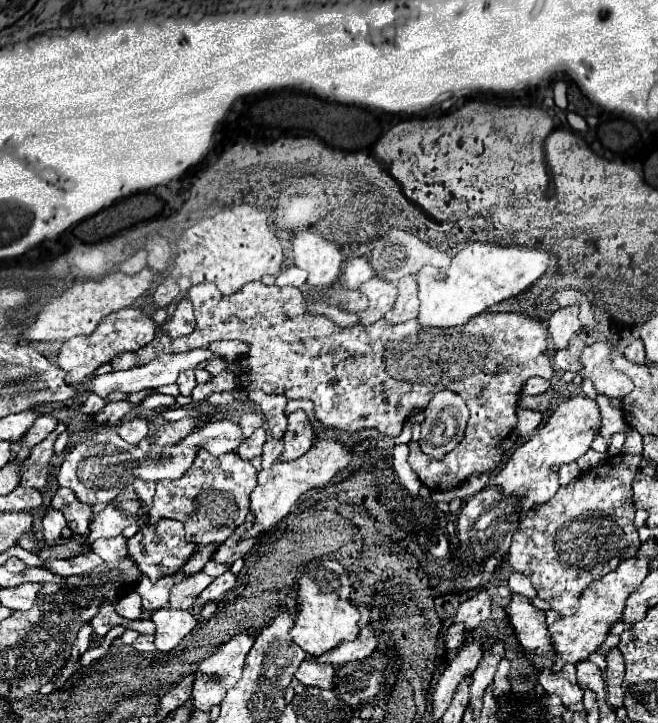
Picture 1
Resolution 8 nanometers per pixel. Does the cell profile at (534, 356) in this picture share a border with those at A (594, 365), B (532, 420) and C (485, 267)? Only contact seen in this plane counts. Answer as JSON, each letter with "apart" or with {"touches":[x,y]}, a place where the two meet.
{"A":"apart","B":{"touches":[516,414]},"C":{"touches":[448,327]}}

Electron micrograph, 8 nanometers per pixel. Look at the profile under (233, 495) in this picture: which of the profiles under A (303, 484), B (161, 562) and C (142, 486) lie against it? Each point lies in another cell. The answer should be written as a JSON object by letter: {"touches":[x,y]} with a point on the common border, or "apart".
{"A":{"touches":[252,490]},"B":{"touches":[180,523]},"C":{"touches":[154,492]}}

